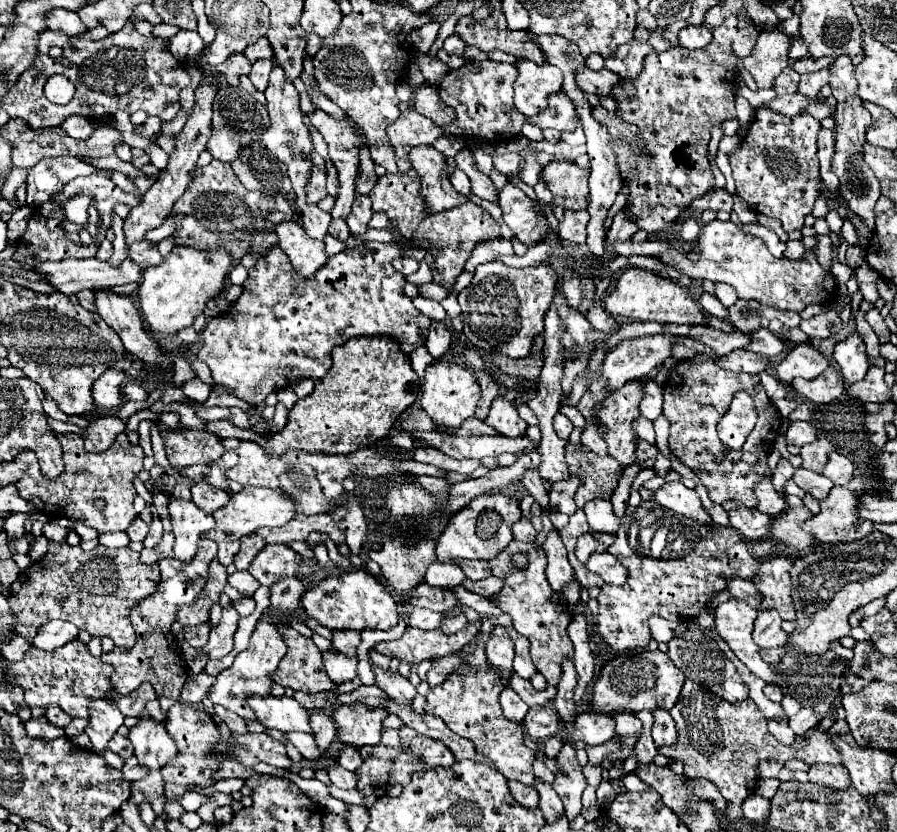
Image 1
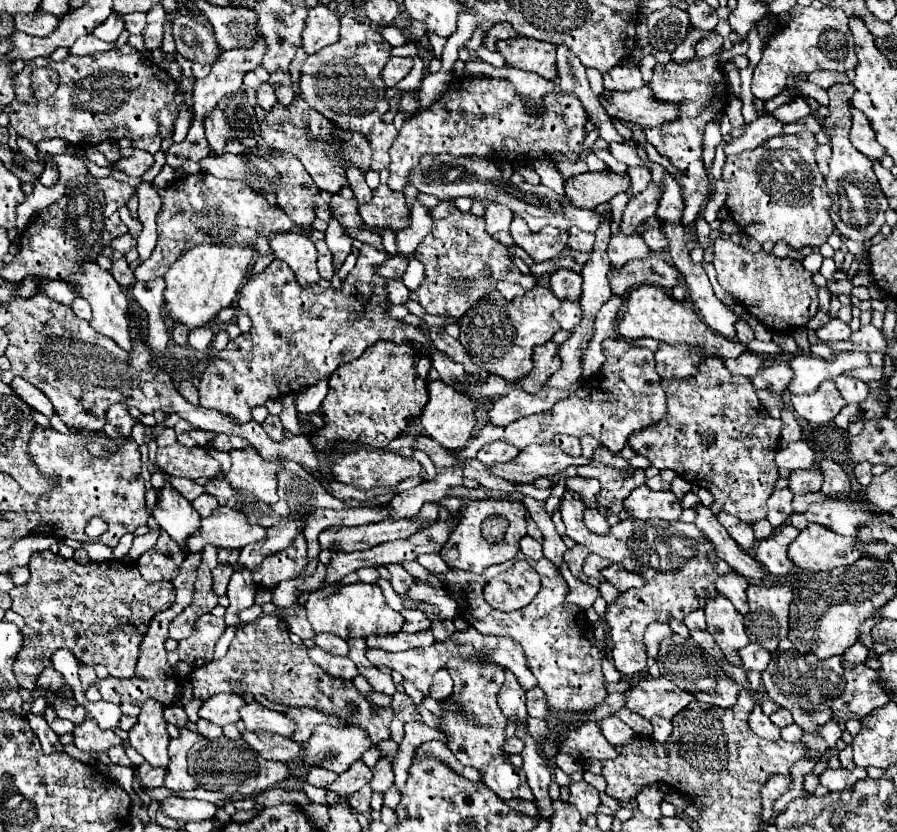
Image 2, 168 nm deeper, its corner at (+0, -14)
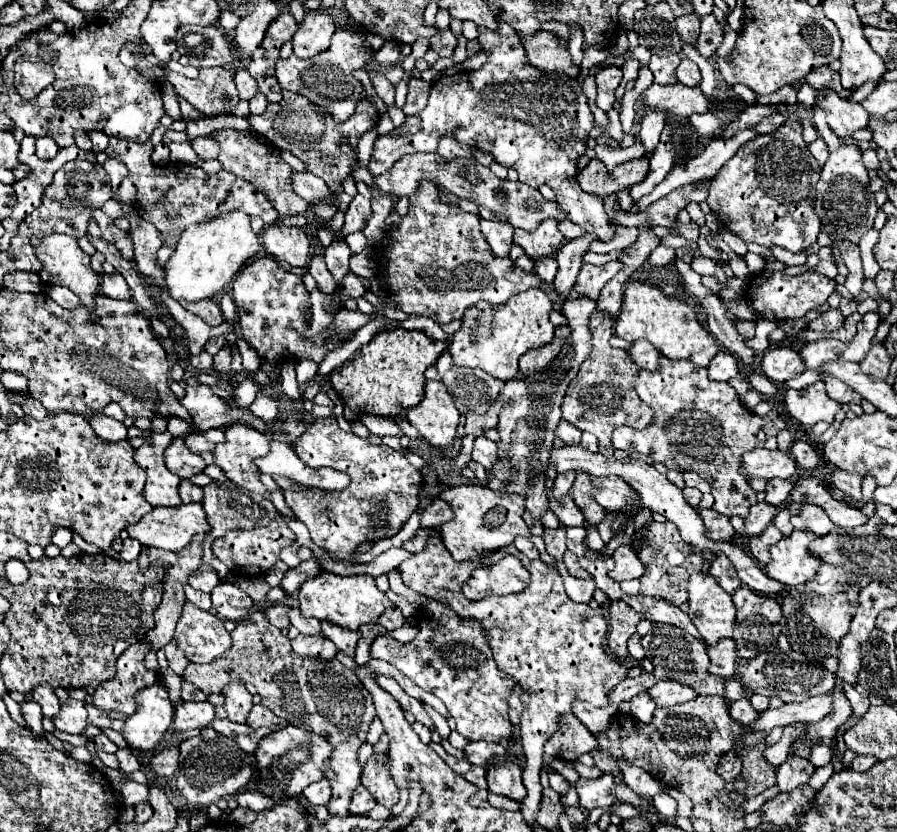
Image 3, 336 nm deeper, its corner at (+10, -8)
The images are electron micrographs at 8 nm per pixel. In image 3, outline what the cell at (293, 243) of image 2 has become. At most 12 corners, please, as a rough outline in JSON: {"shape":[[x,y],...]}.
{"shape":[[267,225],[267,253],[305,267],[309,245],[299,227]]}

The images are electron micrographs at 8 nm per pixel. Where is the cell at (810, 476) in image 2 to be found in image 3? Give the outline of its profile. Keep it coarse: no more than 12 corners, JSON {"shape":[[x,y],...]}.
{"shape":[[789,479],[767,483],[765,501],[781,505],[789,497],[793,483]]}

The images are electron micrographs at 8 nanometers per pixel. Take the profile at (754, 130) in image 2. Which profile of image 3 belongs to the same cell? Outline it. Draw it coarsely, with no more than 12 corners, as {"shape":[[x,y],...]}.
{"shape":[[753,127],[711,139],[685,167],[675,165],[629,211],[643,211],[669,191],[713,177],[737,149],[753,141]]}

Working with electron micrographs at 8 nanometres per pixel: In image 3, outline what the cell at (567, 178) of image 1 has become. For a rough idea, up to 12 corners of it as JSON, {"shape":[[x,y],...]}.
{"shape":[[643,157],[609,171],[599,159],[579,171],[581,189],[607,197],[643,181]]}

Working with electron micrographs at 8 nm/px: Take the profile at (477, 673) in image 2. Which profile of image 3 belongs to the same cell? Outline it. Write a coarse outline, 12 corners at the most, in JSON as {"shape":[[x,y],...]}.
{"shape":[[513,761],[491,765],[491,793],[523,801],[521,767]]}

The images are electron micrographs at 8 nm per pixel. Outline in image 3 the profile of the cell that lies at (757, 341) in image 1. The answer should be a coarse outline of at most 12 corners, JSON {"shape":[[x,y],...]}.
{"shape":[[719,351],[707,371],[713,381],[729,381],[741,373],[737,357]]}

